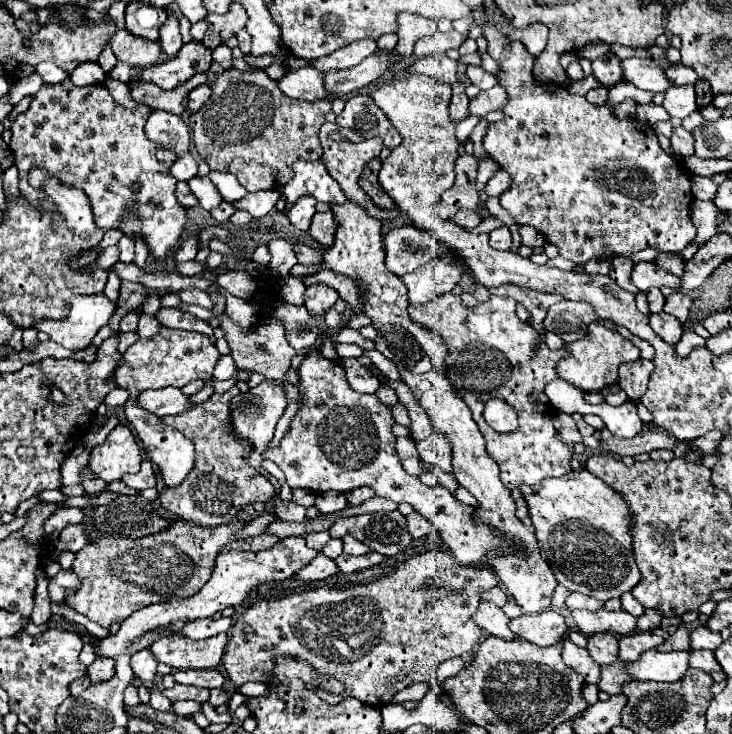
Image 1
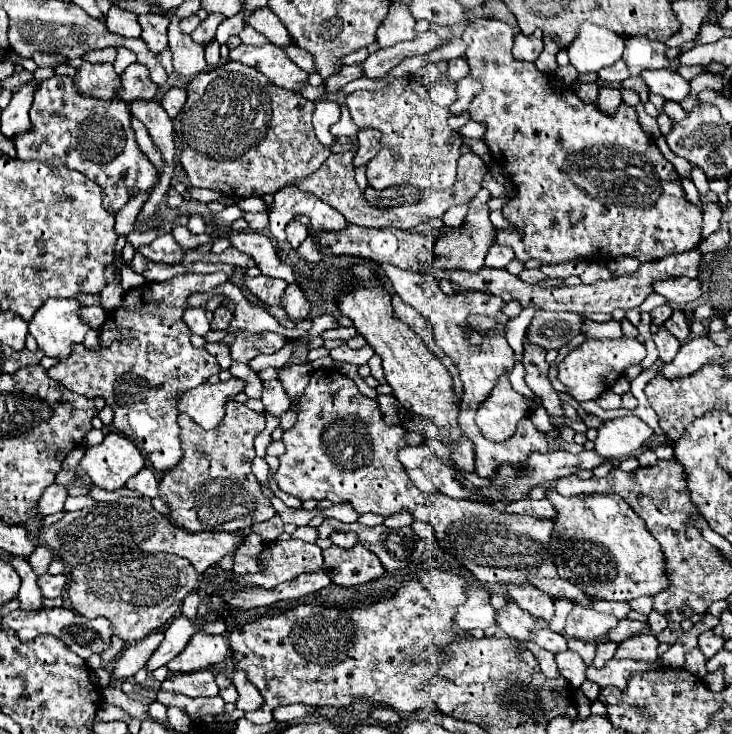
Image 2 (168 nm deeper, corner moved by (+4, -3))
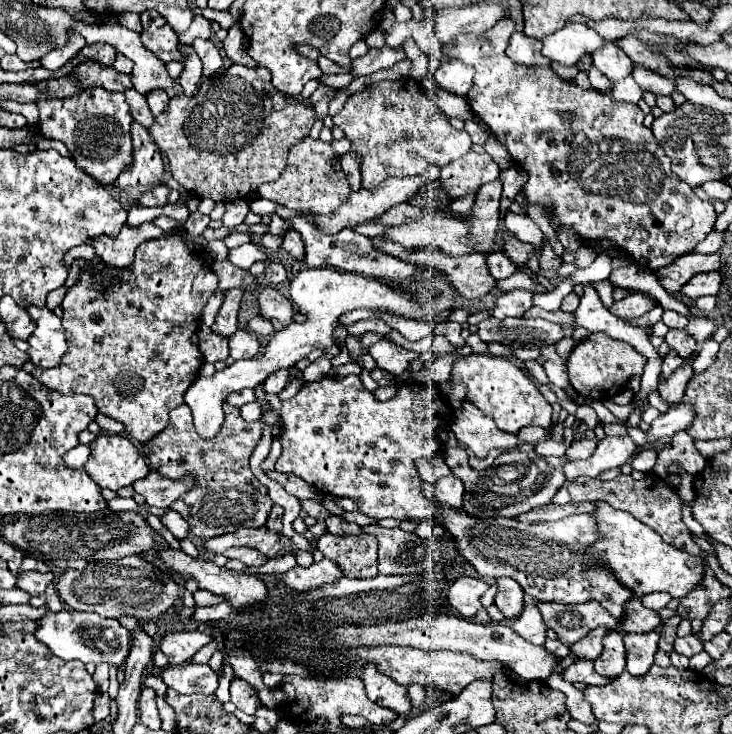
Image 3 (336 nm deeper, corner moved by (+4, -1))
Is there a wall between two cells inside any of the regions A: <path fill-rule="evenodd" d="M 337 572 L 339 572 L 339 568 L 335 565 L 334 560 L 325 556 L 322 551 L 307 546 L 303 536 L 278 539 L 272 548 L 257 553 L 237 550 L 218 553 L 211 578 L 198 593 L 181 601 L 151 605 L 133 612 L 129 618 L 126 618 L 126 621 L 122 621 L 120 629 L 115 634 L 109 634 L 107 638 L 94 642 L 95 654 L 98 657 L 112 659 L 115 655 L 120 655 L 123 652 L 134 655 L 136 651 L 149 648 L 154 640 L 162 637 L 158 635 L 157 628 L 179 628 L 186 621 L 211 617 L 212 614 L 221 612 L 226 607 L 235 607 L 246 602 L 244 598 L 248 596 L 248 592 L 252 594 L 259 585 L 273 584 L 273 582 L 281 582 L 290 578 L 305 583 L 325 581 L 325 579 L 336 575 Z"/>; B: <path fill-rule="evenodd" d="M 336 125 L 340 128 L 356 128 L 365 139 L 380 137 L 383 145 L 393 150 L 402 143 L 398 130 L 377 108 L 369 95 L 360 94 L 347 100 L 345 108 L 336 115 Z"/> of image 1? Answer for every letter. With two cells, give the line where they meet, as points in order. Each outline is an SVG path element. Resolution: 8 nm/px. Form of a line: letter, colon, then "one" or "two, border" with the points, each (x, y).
A: two, border (319, 551), (306, 565), (293, 577)
B: one

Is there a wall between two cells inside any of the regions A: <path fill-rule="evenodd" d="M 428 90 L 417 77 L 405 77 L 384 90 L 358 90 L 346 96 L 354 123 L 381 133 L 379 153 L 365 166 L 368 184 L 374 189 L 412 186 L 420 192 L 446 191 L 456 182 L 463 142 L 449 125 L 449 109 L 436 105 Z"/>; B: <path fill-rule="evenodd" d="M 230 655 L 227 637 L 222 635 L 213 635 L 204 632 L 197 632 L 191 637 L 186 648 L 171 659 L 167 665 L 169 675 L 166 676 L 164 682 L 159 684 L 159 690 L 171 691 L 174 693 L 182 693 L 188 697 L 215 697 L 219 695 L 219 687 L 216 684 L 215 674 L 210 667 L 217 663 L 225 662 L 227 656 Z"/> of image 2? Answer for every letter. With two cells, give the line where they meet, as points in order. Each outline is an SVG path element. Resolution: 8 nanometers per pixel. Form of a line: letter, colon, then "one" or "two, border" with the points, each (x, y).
A: one
B: two, border (209, 669), (205, 668), (191, 672), (169, 672)

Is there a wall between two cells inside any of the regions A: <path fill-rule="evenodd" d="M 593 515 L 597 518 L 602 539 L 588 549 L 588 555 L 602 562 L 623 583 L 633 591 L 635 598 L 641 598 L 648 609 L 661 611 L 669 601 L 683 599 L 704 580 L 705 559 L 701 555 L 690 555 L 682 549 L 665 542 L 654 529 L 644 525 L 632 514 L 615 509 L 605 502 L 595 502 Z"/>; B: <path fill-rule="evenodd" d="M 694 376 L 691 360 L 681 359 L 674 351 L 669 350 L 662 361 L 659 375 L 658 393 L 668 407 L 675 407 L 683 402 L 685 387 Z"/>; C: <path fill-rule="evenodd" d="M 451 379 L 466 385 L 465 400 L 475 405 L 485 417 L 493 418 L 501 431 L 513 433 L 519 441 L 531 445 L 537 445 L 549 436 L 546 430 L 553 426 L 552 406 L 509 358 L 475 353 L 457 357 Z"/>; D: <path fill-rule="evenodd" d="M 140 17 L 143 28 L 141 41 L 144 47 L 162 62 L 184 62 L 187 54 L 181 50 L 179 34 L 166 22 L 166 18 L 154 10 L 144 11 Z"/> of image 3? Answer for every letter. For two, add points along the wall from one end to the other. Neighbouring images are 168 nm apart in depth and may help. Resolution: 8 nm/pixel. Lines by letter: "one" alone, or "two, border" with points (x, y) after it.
A: two, border (640, 597), (653, 591), (664, 591), (672, 598)
B: two, border (686, 361), (669, 377), (660, 379)
C: two, border (545, 430), (540, 426), (529, 425), (523, 427), (515, 434)
D: one

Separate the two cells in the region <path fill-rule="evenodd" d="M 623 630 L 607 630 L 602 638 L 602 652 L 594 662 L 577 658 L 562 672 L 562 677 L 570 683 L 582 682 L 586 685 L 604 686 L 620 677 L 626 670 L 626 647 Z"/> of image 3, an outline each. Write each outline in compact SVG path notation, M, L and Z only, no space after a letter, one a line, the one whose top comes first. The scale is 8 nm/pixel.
M607 630L602 638L602 652L595 659L595 671L605 679L614 680L626 670L626 647L623 630Z
M577 658L569 667L562 672L562 677L570 683L582 682L586 685L604 686L610 683L610 679L605 679L595 671L594 662L588 659Z

